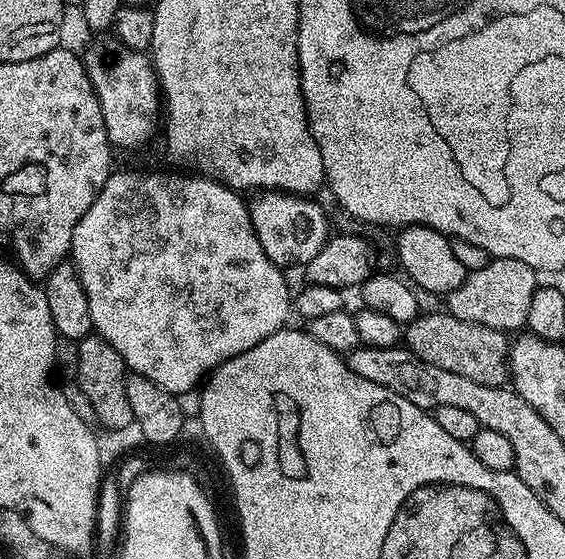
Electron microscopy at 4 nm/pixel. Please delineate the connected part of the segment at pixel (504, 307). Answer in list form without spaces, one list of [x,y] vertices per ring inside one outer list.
[[[491,258],[490,263],[482,269],[469,272],[460,289],[445,296],[445,310],[460,317],[460,321],[472,321],[476,325],[488,325],[494,329],[514,333],[526,327],[528,305],[532,305],[532,293],[536,293],[538,286],[539,272],[524,265],[524,261]]]

